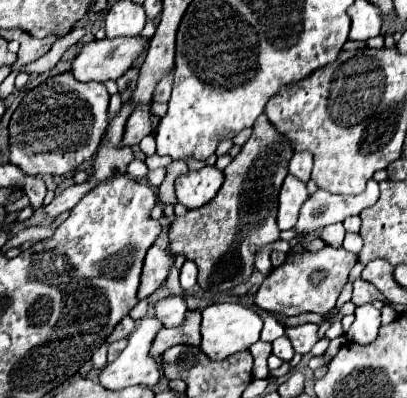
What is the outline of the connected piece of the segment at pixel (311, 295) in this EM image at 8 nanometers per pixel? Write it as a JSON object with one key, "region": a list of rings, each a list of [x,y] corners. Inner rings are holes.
{"region":[[[325,245],[317,253],[291,251],[287,255],[287,261],[283,265],[279,265],[277,269],[273,269],[267,275],[267,279],[261,283],[261,287],[255,295],[255,305],[261,309],[277,311],[281,315],[301,315],[307,311],[325,315],[335,307],[335,301],[337,301],[339,293],[343,291],[343,287],[347,283],[347,275],[355,263],[357,263],[357,255],[345,251],[343,247],[333,249],[333,247]]]}

